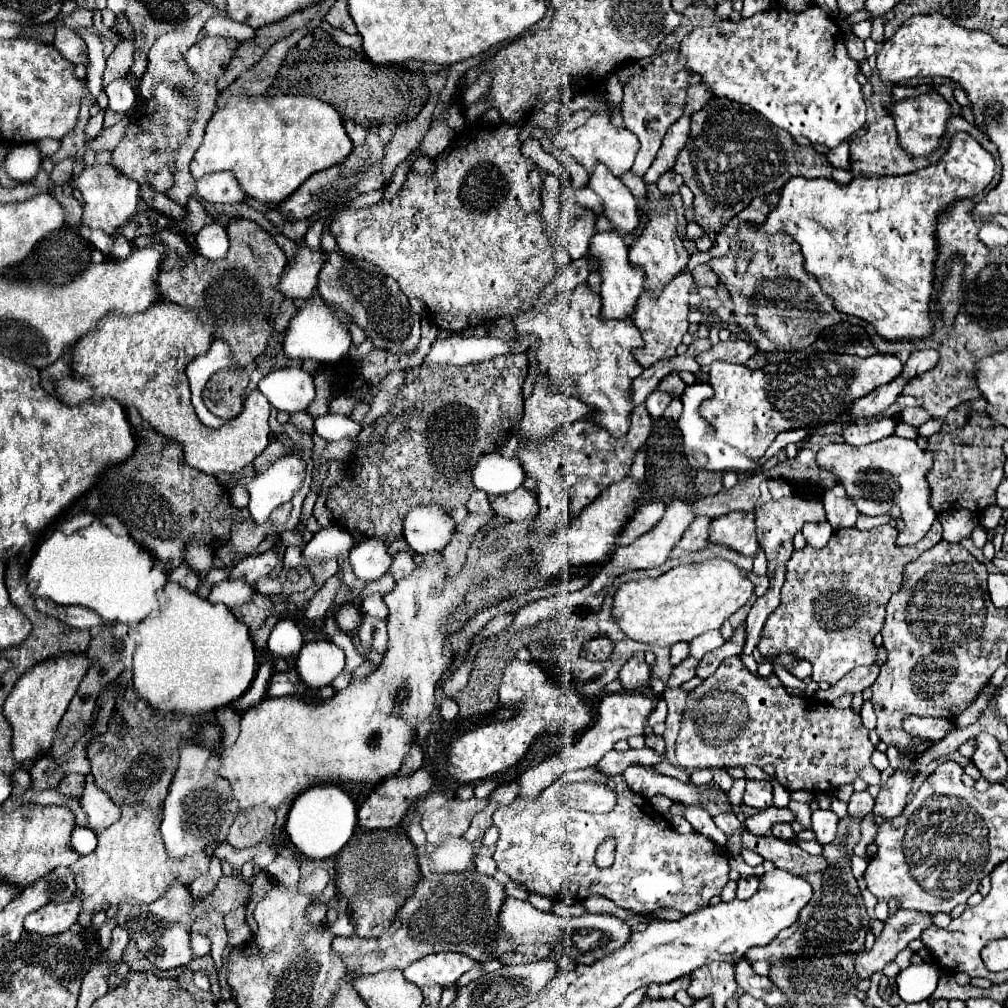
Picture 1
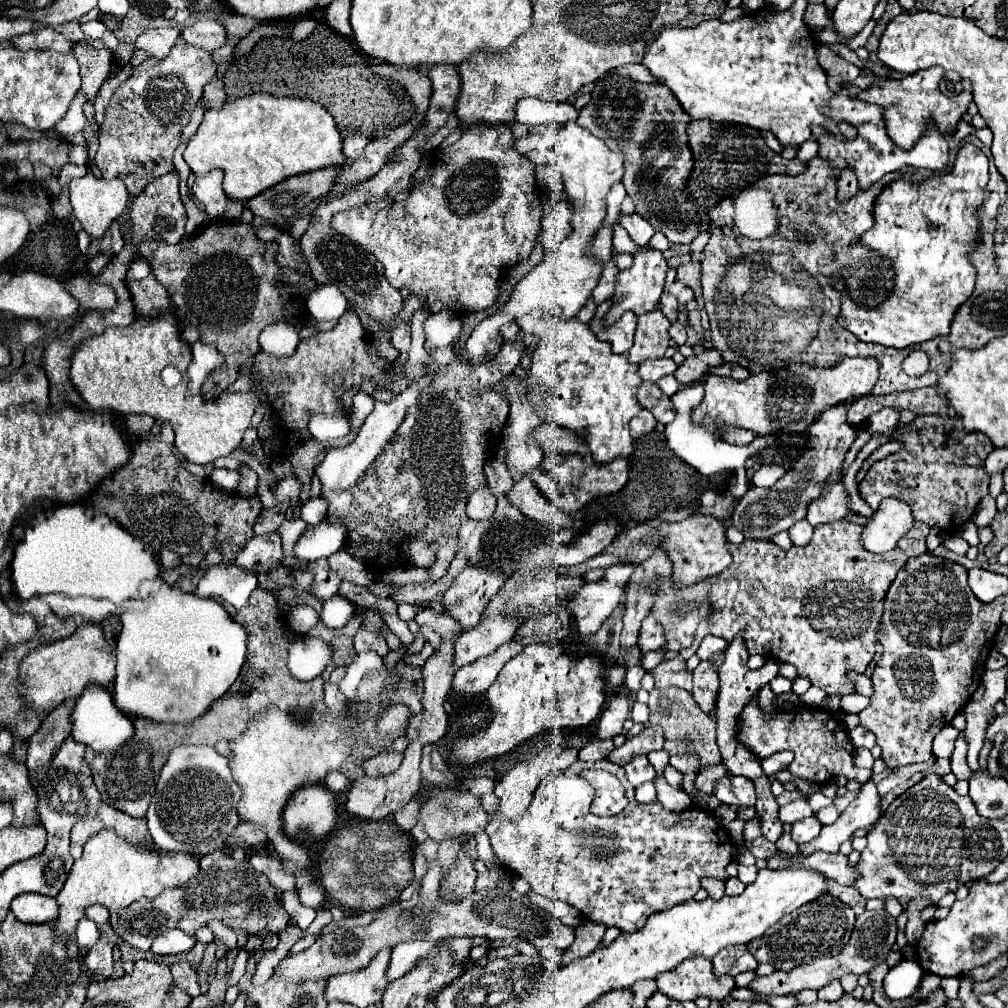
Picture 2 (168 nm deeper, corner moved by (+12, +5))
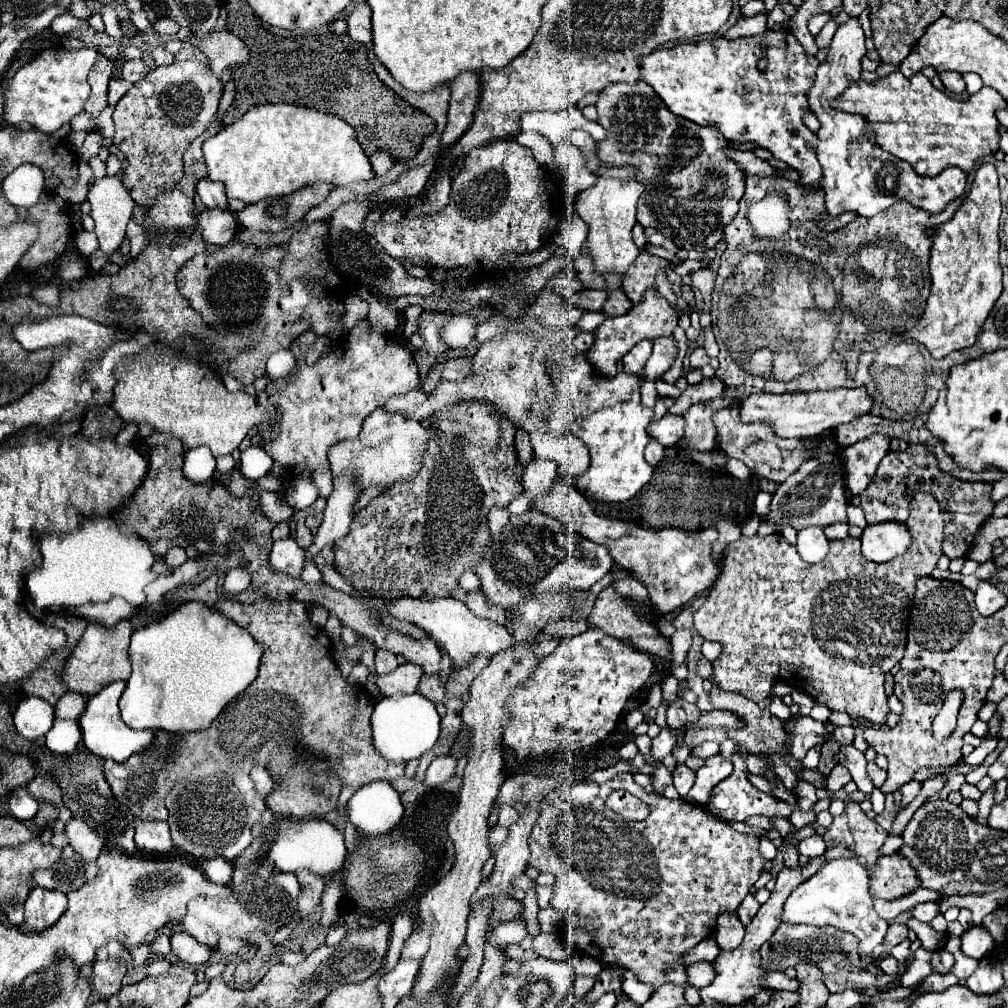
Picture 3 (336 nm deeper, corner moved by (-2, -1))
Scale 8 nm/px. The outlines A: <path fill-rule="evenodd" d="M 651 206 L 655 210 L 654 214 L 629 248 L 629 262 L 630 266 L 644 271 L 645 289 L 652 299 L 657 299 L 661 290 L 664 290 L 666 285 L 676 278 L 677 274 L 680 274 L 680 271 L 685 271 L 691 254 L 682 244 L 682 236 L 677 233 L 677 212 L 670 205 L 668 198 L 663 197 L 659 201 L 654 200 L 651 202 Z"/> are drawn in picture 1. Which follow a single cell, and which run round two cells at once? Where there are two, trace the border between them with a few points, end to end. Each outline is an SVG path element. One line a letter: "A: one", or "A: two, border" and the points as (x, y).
A: one

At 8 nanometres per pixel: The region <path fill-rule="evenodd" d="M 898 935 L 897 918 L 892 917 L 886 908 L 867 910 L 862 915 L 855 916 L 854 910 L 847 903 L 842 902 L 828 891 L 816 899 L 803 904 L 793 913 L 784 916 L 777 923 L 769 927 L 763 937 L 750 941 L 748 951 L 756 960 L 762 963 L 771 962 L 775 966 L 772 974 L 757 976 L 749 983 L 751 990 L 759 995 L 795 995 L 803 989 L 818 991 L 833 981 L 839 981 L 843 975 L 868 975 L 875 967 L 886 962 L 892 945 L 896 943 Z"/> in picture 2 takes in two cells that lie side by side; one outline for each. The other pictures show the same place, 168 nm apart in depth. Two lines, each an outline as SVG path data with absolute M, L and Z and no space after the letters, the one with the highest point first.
M827 891L784 916L769 927L763 937L750 941L747 948L759 962L771 962L776 971L792 971L820 957L841 953L849 942L854 925L855 913L852 907Z
M886 908L867 910L862 915L855 916L854 930L851 933L848 944L842 948L836 956L820 957L805 965L799 965L792 971L773 971L772 974L757 976L749 983L751 990L759 995L795 995L803 989L818 991L833 981L839 981L843 975L868 975L875 967L886 962L892 945L896 943L898 935L897 918L892 917Z

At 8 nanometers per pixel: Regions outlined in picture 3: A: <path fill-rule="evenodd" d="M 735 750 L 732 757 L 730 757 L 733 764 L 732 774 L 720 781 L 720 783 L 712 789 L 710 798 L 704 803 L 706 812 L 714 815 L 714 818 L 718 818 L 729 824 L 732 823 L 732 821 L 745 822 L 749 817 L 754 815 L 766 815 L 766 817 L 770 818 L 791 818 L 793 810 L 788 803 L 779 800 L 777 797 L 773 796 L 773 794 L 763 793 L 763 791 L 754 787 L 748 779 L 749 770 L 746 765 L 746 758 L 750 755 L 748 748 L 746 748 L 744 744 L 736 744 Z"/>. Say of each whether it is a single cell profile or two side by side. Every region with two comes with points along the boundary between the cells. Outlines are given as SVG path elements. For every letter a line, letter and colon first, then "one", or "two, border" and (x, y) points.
A: one

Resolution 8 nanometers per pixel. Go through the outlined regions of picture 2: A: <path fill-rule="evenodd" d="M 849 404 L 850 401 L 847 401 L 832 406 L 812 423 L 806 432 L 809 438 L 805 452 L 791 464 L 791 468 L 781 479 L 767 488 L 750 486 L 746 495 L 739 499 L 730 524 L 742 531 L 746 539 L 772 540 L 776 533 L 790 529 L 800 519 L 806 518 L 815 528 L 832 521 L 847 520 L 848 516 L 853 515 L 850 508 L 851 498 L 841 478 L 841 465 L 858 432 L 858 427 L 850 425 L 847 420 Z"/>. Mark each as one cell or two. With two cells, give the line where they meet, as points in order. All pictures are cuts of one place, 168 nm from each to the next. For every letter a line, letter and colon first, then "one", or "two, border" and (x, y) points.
A: two, border (841, 479), (832, 482), (808, 506), (805, 517)

